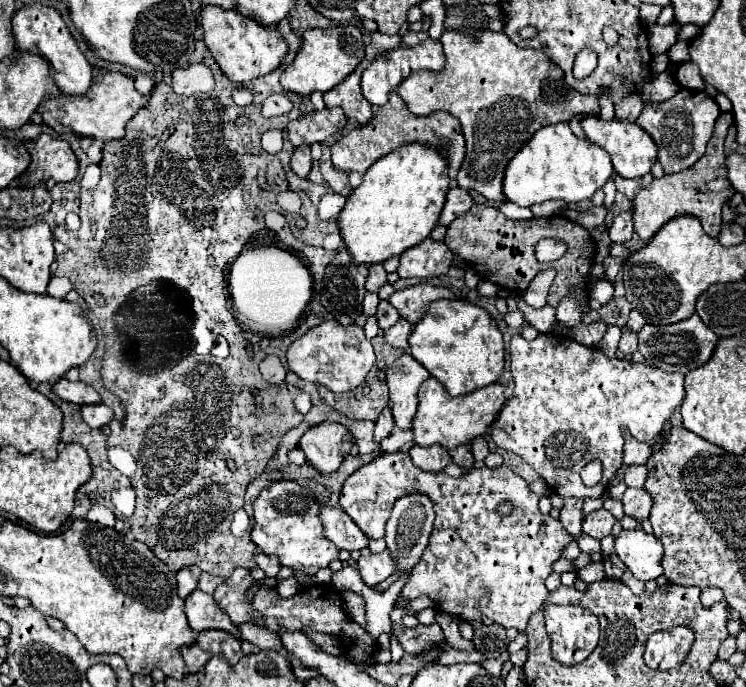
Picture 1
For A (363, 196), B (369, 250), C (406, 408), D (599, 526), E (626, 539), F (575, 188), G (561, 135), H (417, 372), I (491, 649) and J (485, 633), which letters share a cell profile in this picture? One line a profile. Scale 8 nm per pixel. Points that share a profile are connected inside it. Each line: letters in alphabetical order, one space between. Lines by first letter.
A B
C H
D
E
F G
I J

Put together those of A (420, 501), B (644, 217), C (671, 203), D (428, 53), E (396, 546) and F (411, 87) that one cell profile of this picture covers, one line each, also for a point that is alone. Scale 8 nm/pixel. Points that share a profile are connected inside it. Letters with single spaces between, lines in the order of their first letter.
A E
B C
D
F

